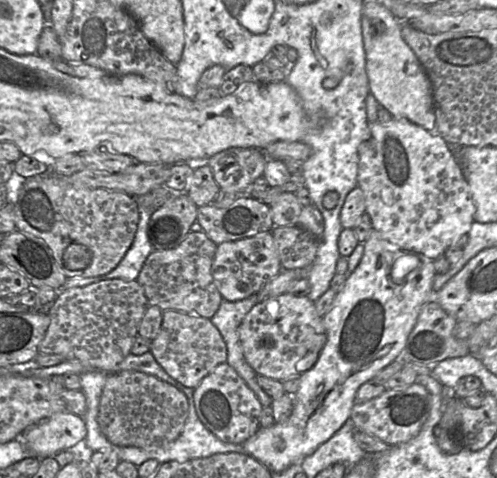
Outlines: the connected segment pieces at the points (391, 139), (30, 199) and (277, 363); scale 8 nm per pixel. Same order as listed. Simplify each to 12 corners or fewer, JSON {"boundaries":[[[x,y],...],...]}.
{"boundaries":[[[369,122],[358,186],[381,236],[432,260],[475,212],[454,149]],[[24,178],[15,226],[67,278],[109,273],[134,241],[135,198]],[[307,296],[257,303],[240,326],[257,375],[300,378],[327,335]]]}

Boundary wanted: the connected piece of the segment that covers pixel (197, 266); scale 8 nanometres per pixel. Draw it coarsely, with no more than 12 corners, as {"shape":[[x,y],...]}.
{"shape":[[190,231],[151,252],[137,278],[149,305],[211,319],[223,299],[217,246]]}

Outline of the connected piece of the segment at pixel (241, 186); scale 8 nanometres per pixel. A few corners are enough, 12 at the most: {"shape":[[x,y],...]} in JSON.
{"shape":[[232,147],[207,164],[221,189],[242,195],[263,176],[260,149]]}

